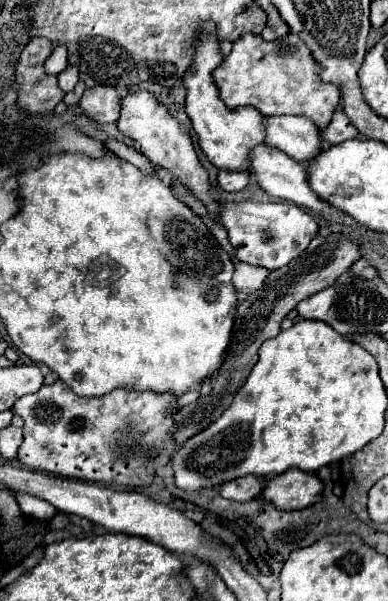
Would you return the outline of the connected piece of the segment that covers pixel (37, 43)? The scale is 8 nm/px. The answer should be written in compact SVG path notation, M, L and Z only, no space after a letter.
M32 38L16 62L16 92L18 106L30 114L52 112L64 92L58 88L56 76L44 72L44 62L52 52L46 38Z

